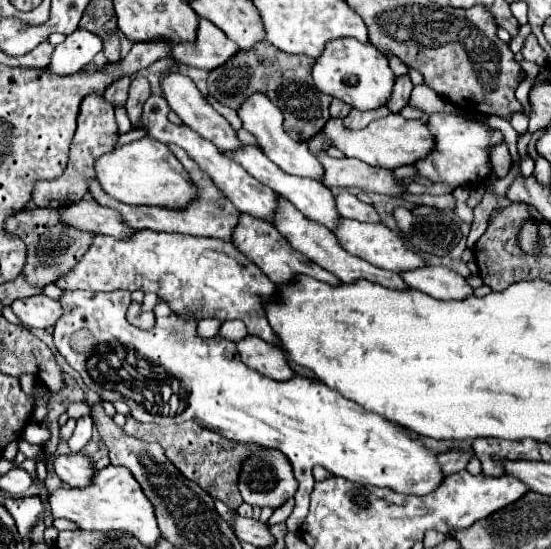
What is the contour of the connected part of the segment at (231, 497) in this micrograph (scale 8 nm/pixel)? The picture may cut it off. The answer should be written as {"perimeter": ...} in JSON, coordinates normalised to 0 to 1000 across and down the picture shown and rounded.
{"perimeter":[[[230,760],[230,770],[223,778],[238,796],[267,803],[267,807],[289,807],[299,818],[299,832],[347,876],[365,883],[368,894],[376,894],[387,909],[405,913],[416,927],[430,927],[437,920],[437,898],[434,898],[434,854],[441,854],[441,843],[470,821],[463,811],[434,811],[426,803],[405,800],[397,789],[365,778],[354,767],[336,767],[325,774],[274,774],[274,770],[252,770],[241,760]]]}

